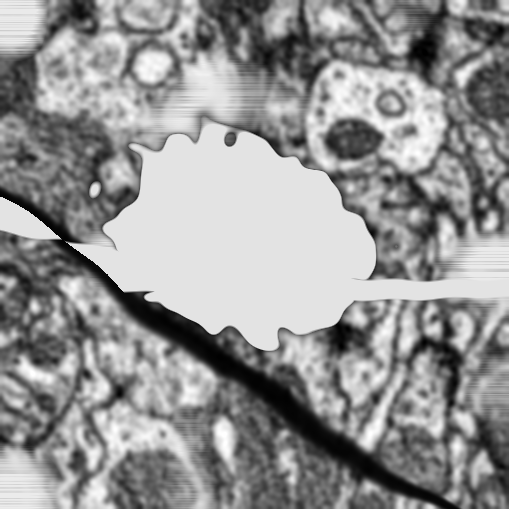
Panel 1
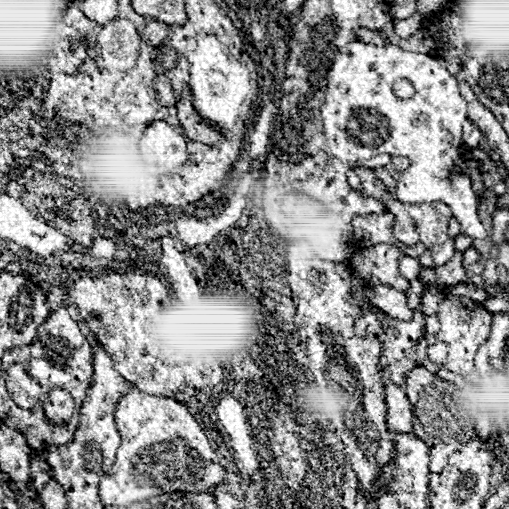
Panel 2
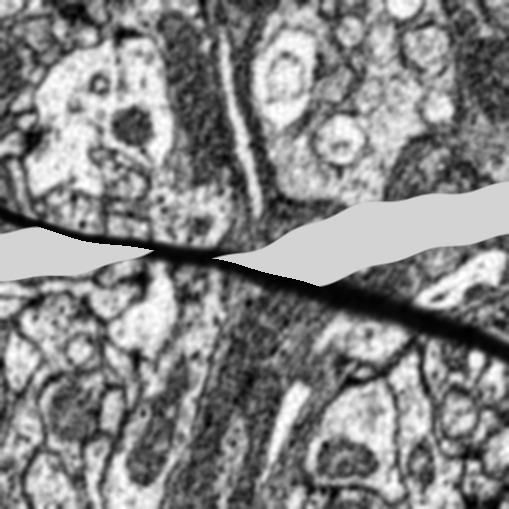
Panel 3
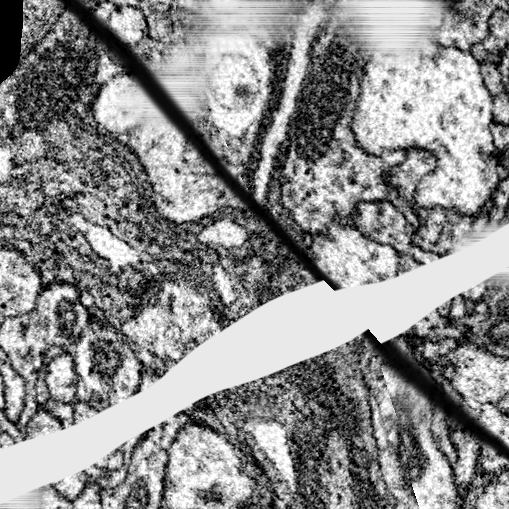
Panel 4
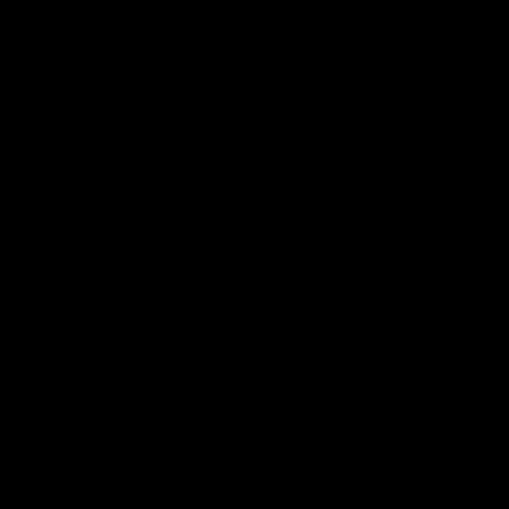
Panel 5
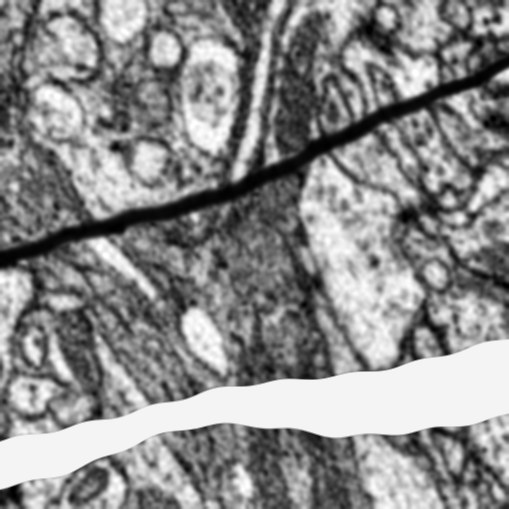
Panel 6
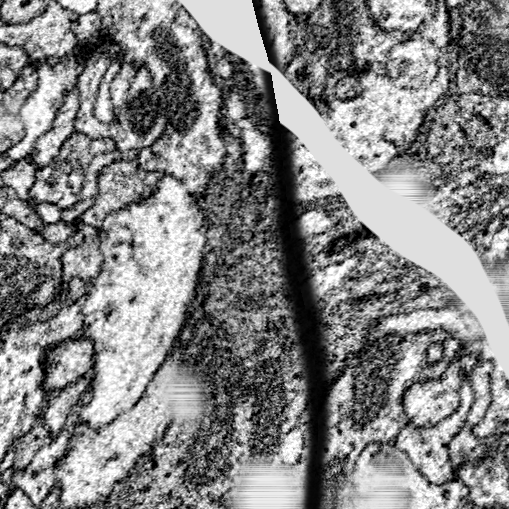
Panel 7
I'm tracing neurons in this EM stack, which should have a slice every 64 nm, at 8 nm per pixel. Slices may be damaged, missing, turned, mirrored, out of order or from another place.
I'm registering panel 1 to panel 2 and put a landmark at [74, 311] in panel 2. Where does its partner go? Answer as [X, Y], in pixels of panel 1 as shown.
[68, 314]

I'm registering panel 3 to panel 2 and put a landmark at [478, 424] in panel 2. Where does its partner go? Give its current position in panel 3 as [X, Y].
[37, 425]

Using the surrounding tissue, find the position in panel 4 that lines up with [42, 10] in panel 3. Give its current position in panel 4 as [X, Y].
[489, 9]

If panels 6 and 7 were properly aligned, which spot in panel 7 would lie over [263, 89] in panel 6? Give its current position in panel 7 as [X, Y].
[217, 68]

